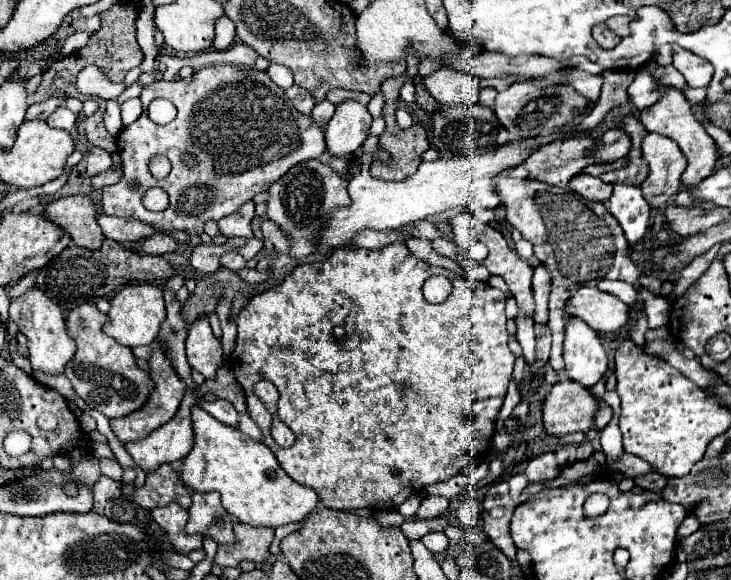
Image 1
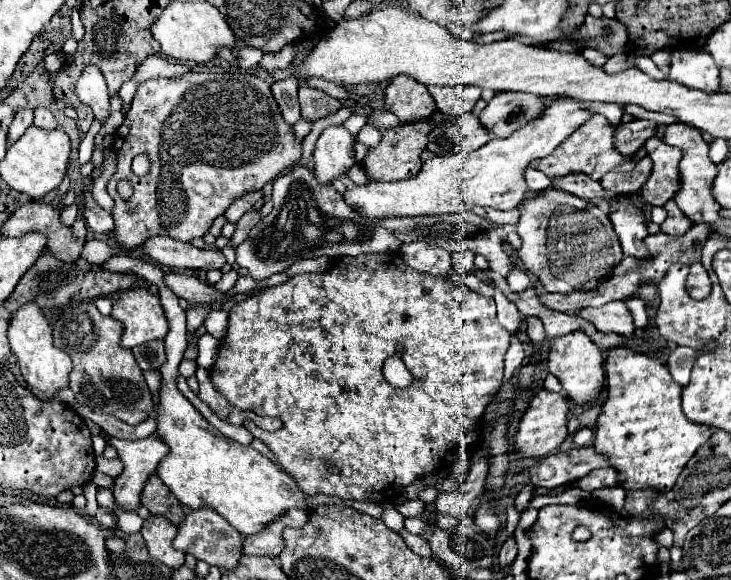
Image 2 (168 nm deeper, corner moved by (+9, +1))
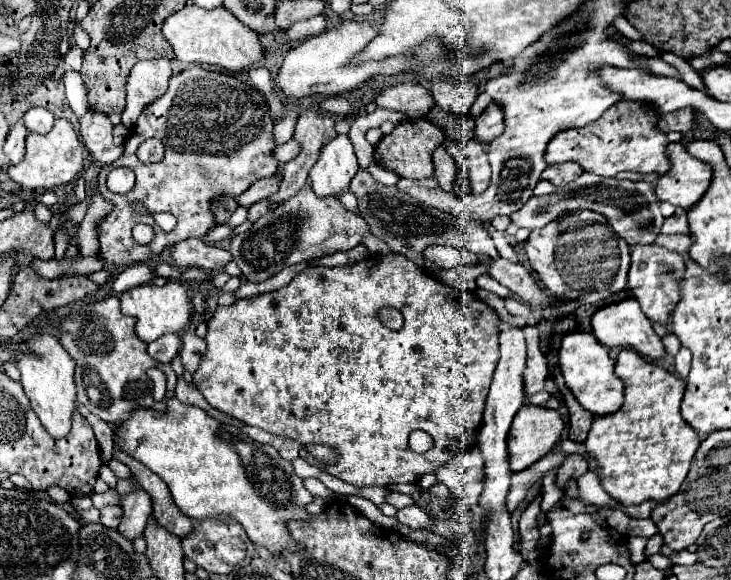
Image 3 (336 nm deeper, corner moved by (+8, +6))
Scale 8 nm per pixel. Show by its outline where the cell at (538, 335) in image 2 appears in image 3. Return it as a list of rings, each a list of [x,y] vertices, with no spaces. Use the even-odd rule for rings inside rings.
[[[536,326],[524,328],[528,342],[528,362],[526,362],[526,394],[538,394],[544,390],[544,380],[548,376],[548,362],[540,350],[540,338]]]

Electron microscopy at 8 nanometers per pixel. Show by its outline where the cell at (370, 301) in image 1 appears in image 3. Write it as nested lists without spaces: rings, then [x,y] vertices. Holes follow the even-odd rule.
[[[390,254],[390,256],[368,256],[362,262],[348,264],[348,266],[312,266],[300,272],[294,282],[288,286],[260,294],[254,298],[244,298],[238,300],[232,306],[218,306],[214,316],[206,322],[208,324],[208,334],[206,334],[206,352],[200,358],[200,366],[194,372],[194,386],[202,392],[202,396],[208,400],[210,406],[216,410],[234,416],[236,420],[248,424],[248,426],[258,426],[270,434],[292,438],[300,442],[300,458],[308,460],[310,464],[318,466],[320,470],[352,484],[358,488],[364,486],[390,486],[396,482],[418,482],[422,474],[434,472],[436,468],[444,466],[448,460],[452,460],[456,454],[470,450],[476,444],[478,428],[482,424],[482,406],[486,402],[486,394],[492,382],[494,368],[500,358],[500,348],[498,348],[498,314],[480,302],[478,298],[470,298],[468,304],[462,304],[462,300],[452,298],[450,286],[438,282],[434,276],[422,272],[412,260],[404,258],[402,254]],[[382,306],[392,306],[398,308],[404,316],[404,326],[400,330],[390,330],[382,326],[378,320],[378,308]],[[414,430],[424,430],[434,438],[434,448],[430,448],[424,454],[414,454],[408,448],[408,436]],[[308,444],[324,444],[336,450],[336,462],[326,464],[318,458],[314,458],[308,452]]]

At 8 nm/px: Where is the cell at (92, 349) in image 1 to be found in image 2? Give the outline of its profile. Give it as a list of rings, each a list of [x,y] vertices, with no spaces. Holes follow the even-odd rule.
[[[89,301],[69,305],[53,325],[55,347],[67,351],[73,359],[73,371],[69,373],[69,387],[81,405],[93,411],[109,413],[129,425],[137,425],[147,419],[153,409],[151,391],[143,379],[133,353],[119,345],[121,323],[113,317],[105,317]]]

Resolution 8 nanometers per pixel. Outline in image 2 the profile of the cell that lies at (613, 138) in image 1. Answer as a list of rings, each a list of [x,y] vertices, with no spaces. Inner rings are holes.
[[[629,121],[629,123],[619,123],[615,125],[615,133],[613,133],[613,141],[615,147],[621,155],[635,155],[643,143],[655,133],[657,125],[651,121]]]

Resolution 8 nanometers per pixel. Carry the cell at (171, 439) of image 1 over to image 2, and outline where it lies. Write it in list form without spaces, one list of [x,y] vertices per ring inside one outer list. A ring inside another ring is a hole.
[[[105,435],[105,439],[109,439],[109,443],[117,449],[119,459],[123,461],[123,473],[115,479],[115,485],[113,485],[115,501],[119,505],[123,505],[127,511],[135,511],[139,507],[139,503],[141,503],[139,497],[141,497],[141,489],[143,489],[147,477],[151,473],[155,473],[155,469],[161,463],[161,459],[167,457],[169,445],[165,441],[161,441],[157,435],[149,435],[149,437],[143,437],[143,439],[135,439],[135,441],[117,439],[117,437],[109,437],[109,435]]]

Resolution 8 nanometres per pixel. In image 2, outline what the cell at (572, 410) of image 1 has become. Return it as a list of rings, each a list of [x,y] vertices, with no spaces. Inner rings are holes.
[[[558,393],[535,396],[531,399],[529,409],[525,411],[517,435],[515,435],[515,449],[523,457],[543,457],[555,451],[567,437],[567,415],[571,409],[571,399],[561,397]]]

